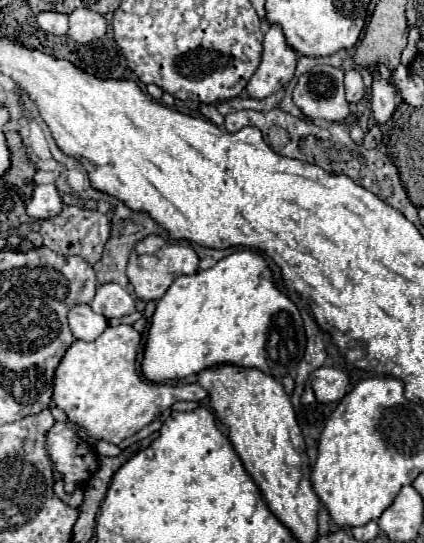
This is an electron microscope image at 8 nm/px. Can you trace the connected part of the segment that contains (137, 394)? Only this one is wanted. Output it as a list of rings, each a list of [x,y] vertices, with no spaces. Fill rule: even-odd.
[[[107,326],[93,342],[75,340],[55,370],[53,402],[67,412],[69,420],[83,426],[89,436],[119,444],[137,434],[163,410],[179,400],[205,400],[205,388],[199,384],[169,386],[143,378],[137,366],[137,348],[143,336],[133,326]]]

